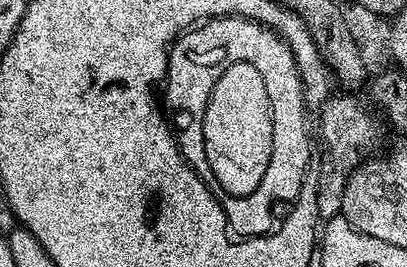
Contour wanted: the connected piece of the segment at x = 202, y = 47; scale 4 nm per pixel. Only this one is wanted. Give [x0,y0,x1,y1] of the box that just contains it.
[162,16,301,112]

